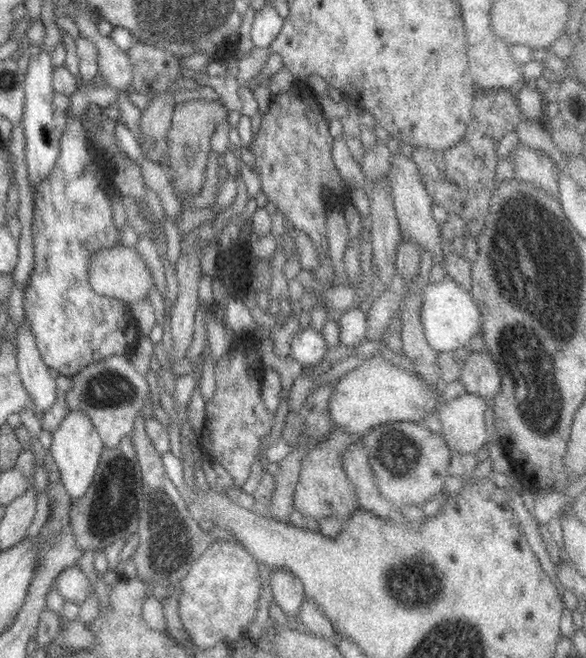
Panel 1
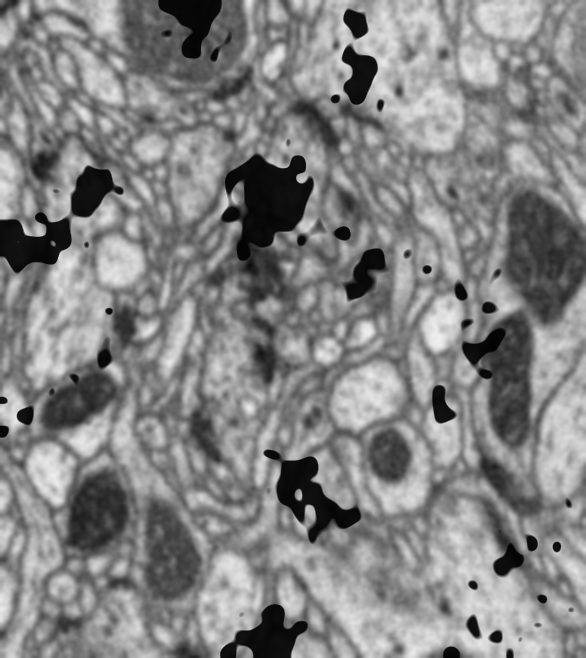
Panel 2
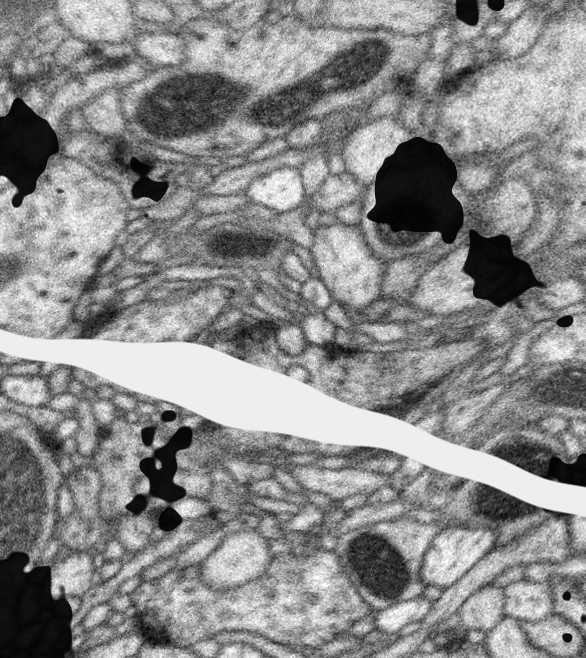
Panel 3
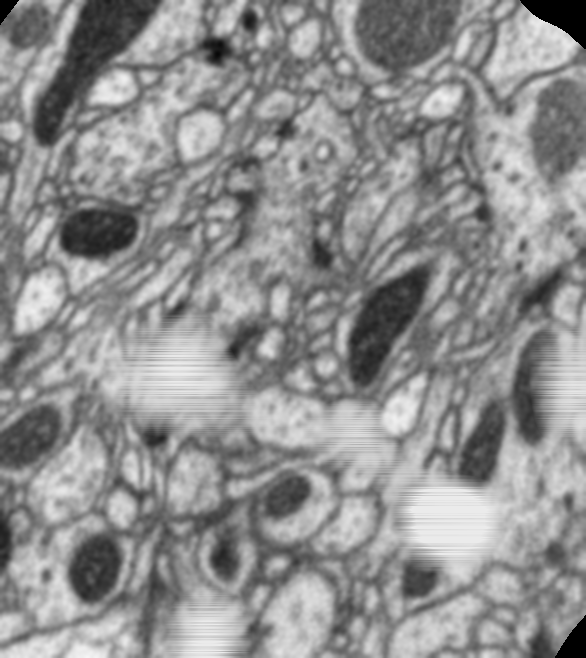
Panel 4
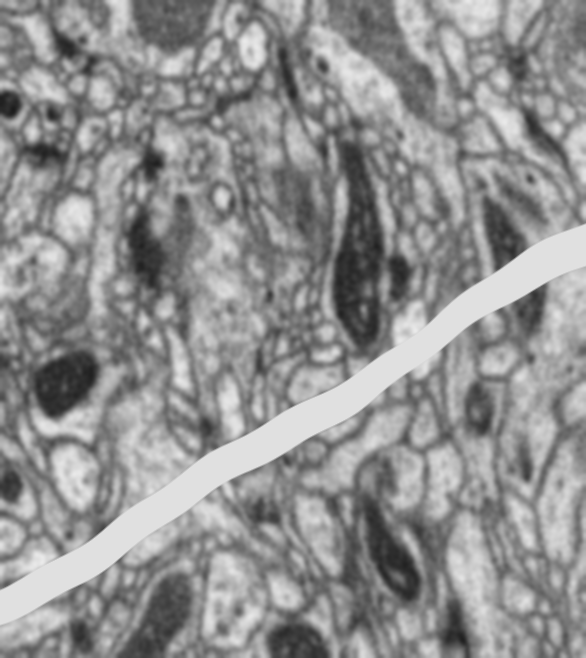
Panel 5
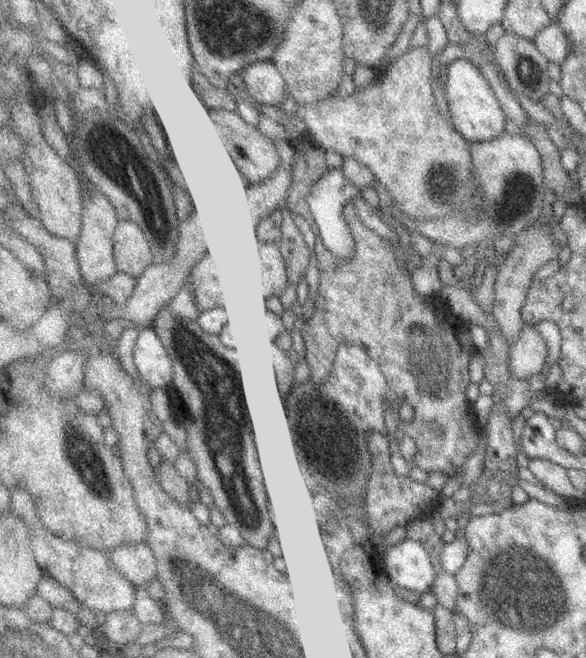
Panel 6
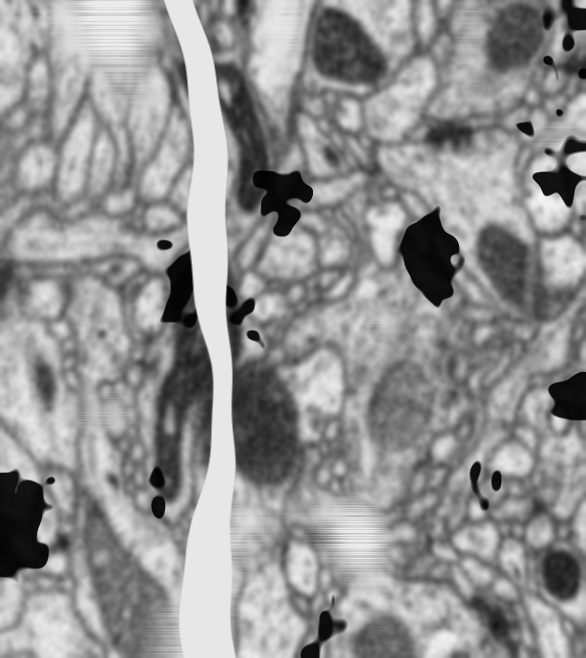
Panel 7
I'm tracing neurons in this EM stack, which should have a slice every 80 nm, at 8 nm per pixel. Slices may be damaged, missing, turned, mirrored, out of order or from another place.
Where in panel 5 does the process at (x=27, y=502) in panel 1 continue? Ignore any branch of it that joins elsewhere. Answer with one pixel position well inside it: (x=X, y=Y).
(x=3, y=538)

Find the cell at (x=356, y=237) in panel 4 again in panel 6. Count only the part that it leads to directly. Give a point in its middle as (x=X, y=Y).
(x=390, y=501)

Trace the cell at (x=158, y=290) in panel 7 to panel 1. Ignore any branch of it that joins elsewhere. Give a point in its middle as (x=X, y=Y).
(x=450, y=314)

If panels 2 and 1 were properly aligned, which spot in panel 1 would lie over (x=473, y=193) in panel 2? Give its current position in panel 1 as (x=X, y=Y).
(x=460, y=190)

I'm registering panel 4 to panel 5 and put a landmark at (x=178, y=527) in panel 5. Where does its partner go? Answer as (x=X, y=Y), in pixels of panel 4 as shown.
(x=77, y=382)

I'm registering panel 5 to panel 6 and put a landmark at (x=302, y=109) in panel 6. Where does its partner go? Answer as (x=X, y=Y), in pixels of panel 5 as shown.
(x=252, y=548)

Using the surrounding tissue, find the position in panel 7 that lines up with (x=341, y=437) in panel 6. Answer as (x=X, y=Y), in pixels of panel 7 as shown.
(x=270, y=434)

